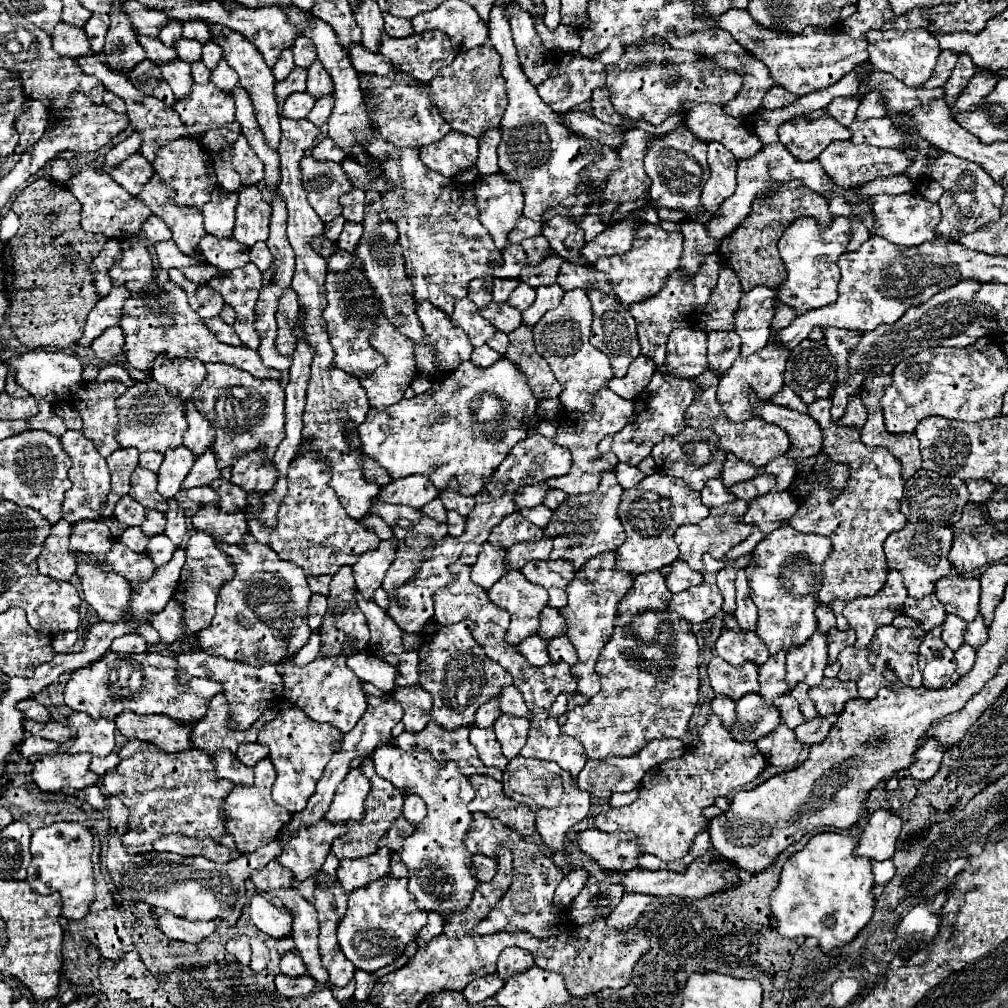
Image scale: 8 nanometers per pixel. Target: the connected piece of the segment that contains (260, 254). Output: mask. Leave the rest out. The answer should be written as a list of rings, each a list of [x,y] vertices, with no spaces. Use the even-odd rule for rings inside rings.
[[[256,243],[252,249],[250,249],[250,261],[260,269],[260,271],[266,271],[272,263],[272,255],[266,247],[266,243]]]

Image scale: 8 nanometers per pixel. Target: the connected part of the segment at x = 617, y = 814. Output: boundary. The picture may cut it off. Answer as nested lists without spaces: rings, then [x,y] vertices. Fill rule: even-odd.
[[[712,713],[692,741],[692,747],[688,747],[680,759],[664,761],[644,775],[634,803],[600,813],[594,825],[606,833],[632,833],[638,839],[642,853],[656,855],[670,863],[684,857],[694,835],[706,829],[708,821],[702,817],[702,809],[714,805],[716,797],[728,797],[734,789],[754,781],[762,767],[766,767],[766,761],[756,745],[734,741],[718,715]]]

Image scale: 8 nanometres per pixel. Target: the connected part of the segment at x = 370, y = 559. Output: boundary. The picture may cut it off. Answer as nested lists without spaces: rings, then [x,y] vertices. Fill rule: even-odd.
[[[396,539],[382,541],[376,551],[368,551],[358,559],[352,567],[352,575],[356,579],[356,587],[364,597],[372,597],[374,591],[382,585],[382,579],[394,561],[396,553]]]

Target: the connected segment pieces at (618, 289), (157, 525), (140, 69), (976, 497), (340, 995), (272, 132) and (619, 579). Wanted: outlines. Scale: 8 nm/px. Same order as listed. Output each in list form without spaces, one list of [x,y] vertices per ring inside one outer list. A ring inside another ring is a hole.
[[[642,223],[638,227],[638,235],[634,235],[632,247],[624,255],[614,255],[614,257],[600,257],[598,263],[604,263],[604,273],[608,275],[614,293],[618,295],[620,303],[624,307],[644,301],[660,291],[664,285],[666,277],[678,269],[680,255],[682,255],[682,233],[680,231],[664,231],[660,225],[650,225]],[[614,265],[614,267],[606,267]]]
[[[146,509],[146,519],[144,519],[144,523],[140,525],[140,529],[144,531],[144,535],[154,537],[154,535],[164,533],[164,525],[166,525],[164,513],[154,511],[154,509]]]
[[[148,59],[138,63],[138,67],[134,67],[128,73],[130,81],[144,93],[150,97],[156,97],[160,101],[164,101],[166,105],[174,105],[178,99],[174,99],[174,93],[170,91],[170,85],[162,79],[160,75],[160,67],[150,63]]]
[[[984,479],[968,481],[966,487],[968,487],[968,491],[970,491],[970,501],[972,501],[972,503],[978,503],[978,505],[986,503],[988,497],[990,497],[990,493],[994,491],[994,485],[992,485],[990,481],[984,481]]]
[[[352,980],[350,983],[348,983],[342,988],[333,986],[330,983],[326,983],[325,987],[332,990],[334,997],[338,1001],[345,1002],[353,997],[355,991],[355,981]]]
[[[226,27],[226,35],[222,35],[222,39],[218,39],[218,45],[222,47],[224,59],[240,75],[240,85],[250,93],[250,99],[252,99],[254,111],[256,111],[256,119],[258,119],[258,125],[260,125],[260,129],[262,129],[262,133],[266,137],[266,143],[270,143],[270,147],[274,151],[278,151],[278,143],[280,143],[280,115],[278,115],[278,101],[276,101],[276,95],[274,95],[276,79],[272,75],[272,69],[264,63],[264,59],[258,53],[258,49],[234,29]]]
[[[602,553],[588,559],[582,567],[582,573],[578,573],[578,577],[566,589],[568,603],[560,609],[560,615],[566,619],[566,637],[570,639],[578,655],[578,665],[570,667],[570,673],[578,683],[578,693],[588,695],[588,697],[600,691],[600,679],[594,665],[598,661],[602,647],[610,641],[618,603],[630,591],[634,583],[630,573],[616,571],[614,559],[616,559],[614,553]]]

